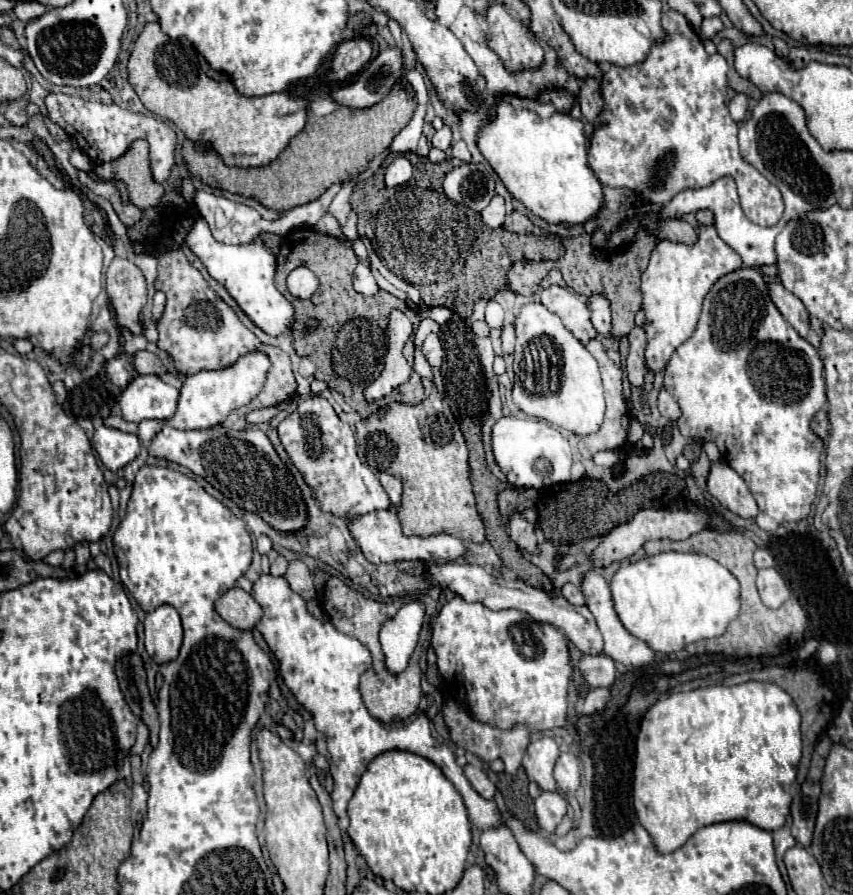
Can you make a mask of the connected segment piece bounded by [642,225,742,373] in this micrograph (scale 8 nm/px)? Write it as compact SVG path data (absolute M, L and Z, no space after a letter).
M700 225L698 241L694 245L660 241L650 255L650 263L642 273L642 295L644 295L644 313L646 323L644 331L648 337L646 345L646 365L650 371L660 371L666 367L668 359L696 329L702 301L712 285L742 267L742 257L728 247L716 233L714 227Z

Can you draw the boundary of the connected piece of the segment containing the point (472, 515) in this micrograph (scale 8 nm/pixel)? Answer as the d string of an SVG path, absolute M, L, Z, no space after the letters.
M432 389L432 393L418 405L392 403L382 411L374 413L370 419L360 421L356 425L356 443L358 443L358 451L364 455L368 465L374 461L374 465L378 465L380 471L386 471L404 483L402 505L398 509L398 519L404 535L430 537L438 533L448 533L462 541L474 541L474 543L486 541L484 523L476 511L476 501L472 493L468 449L456 417L452 415L450 407L444 403L442 395L436 389Z

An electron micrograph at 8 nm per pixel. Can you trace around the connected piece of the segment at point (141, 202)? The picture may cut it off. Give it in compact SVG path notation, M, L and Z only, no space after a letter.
M136 139L122 159L116 159L114 163L102 163L94 171L100 179L122 181L132 205L136 205L140 211L156 207L164 195L164 185L152 181L148 143L144 139Z

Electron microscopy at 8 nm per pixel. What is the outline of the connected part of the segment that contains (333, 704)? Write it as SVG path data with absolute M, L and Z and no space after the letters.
M260 575L258 581L254 583L252 595L264 611L262 619L256 623L256 629L262 633L264 641L274 653L284 685L290 689L296 701L306 711L312 713L316 729L326 737L328 751L332 755L330 759L330 773L334 777L332 801L342 831L346 831L350 823L346 815L346 805L352 799L354 789L362 773L366 771L366 765L376 755L390 749L410 751L438 765L462 795L468 815L480 829L494 827L500 823L500 811L494 805L494 801L482 799L470 787L468 779L462 773L462 767L456 765L454 761L454 753L432 737L430 721L426 721L424 715L416 717L410 725L404 725L398 731L390 733L378 719L374 719L368 713L360 695L360 677L372 665L372 657L370 651L358 639L340 633L330 619L320 621L312 617L306 609L306 601L288 587L284 577L274 579L272 575Z

